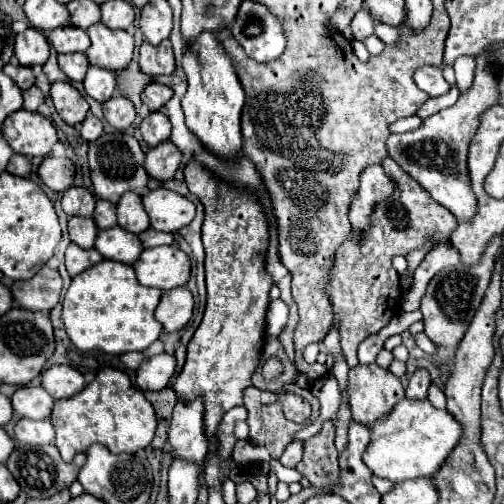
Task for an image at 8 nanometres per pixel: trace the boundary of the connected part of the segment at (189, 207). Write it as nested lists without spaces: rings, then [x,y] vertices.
[[[155,188],[155,190],[147,192],[147,194],[143,194],[141,198],[143,198],[145,212],[151,218],[151,228],[155,228],[155,230],[161,230],[161,232],[177,232],[183,226],[191,224],[191,220],[195,218],[195,204],[191,200],[187,200],[185,196],[181,196],[177,192],[171,192],[167,188]]]

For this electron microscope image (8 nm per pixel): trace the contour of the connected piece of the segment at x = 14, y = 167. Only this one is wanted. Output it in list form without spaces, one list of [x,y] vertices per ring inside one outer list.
[[[13,154],[9,164],[7,164],[7,172],[15,174],[15,176],[23,176],[27,178],[29,172],[31,172],[31,162],[27,156],[21,156],[21,154]]]

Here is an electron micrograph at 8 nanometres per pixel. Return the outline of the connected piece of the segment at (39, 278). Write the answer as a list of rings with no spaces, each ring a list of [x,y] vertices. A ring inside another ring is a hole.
[[[43,266],[33,278],[13,282],[11,294],[21,308],[31,312],[51,310],[61,298],[61,274]]]

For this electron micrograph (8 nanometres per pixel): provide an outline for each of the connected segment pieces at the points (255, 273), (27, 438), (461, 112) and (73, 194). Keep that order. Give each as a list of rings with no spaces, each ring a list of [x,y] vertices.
[[[195,162],[185,168],[185,182],[191,194],[199,198],[205,208],[205,222],[201,228],[201,240],[205,248],[205,280],[207,280],[207,308],[199,328],[195,330],[189,346],[187,360],[177,376],[173,390],[181,400],[203,398],[205,404],[205,434],[215,436],[217,426],[225,412],[235,406],[243,406],[243,390],[251,386],[251,376],[261,362],[261,350],[265,344],[265,314],[269,306],[269,290],[273,286],[273,278],[265,272],[265,252],[269,244],[269,226],[265,212],[257,198],[245,190],[229,188],[225,182],[217,180],[205,168]]]
[[[19,418],[19,422],[15,424],[15,438],[23,444],[43,446],[43,444],[51,444],[55,440],[55,430],[47,418],[45,420]]]
[[[493,44],[485,50],[483,56],[477,58],[475,82],[467,94],[461,94],[457,104],[441,110],[435,116],[423,120],[417,130],[405,134],[393,134],[393,146],[387,146],[389,156],[413,176],[429,196],[449,208],[457,220],[467,220],[477,210],[477,200],[469,186],[469,170],[467,170],[467,148],[477,132],[479,114],[489,106],[497,104],[497,78],[495,78],[495,56]]]
[[[69,188],[65,190],[63,194],[63,210],[67,216],[85,216],[85,218],[91,218],[93,216],[93,210],[95,210],[95,198],[93,194],[87,190],[87,188]]]

